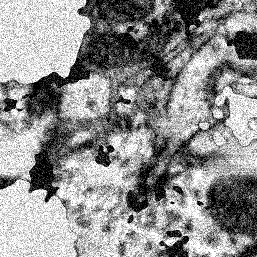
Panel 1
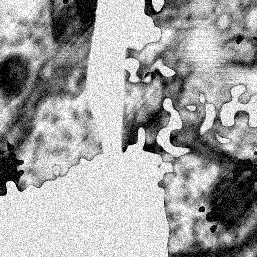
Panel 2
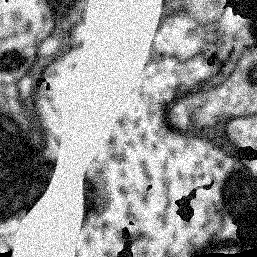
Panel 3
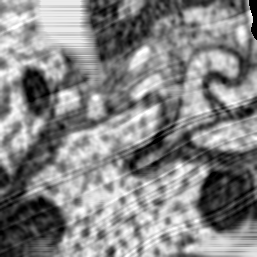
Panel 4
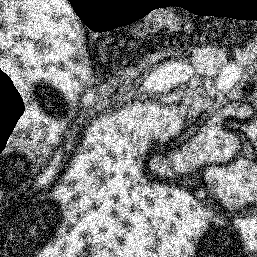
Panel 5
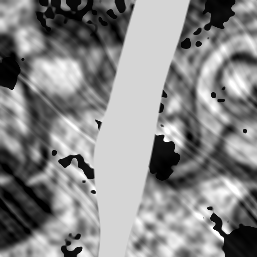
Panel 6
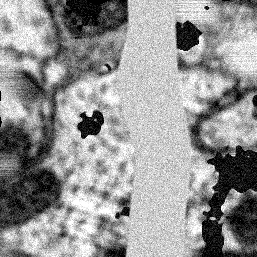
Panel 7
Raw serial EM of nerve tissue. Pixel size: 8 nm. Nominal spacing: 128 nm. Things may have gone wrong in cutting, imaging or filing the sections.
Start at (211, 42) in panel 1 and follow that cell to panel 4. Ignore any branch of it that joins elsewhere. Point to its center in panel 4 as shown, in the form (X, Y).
(196, 110)

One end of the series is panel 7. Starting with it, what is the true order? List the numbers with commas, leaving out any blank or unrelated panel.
7, 3, 5, 2, 4, 6, 1

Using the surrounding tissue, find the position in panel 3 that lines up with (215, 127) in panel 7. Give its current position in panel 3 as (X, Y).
(195, 103)

